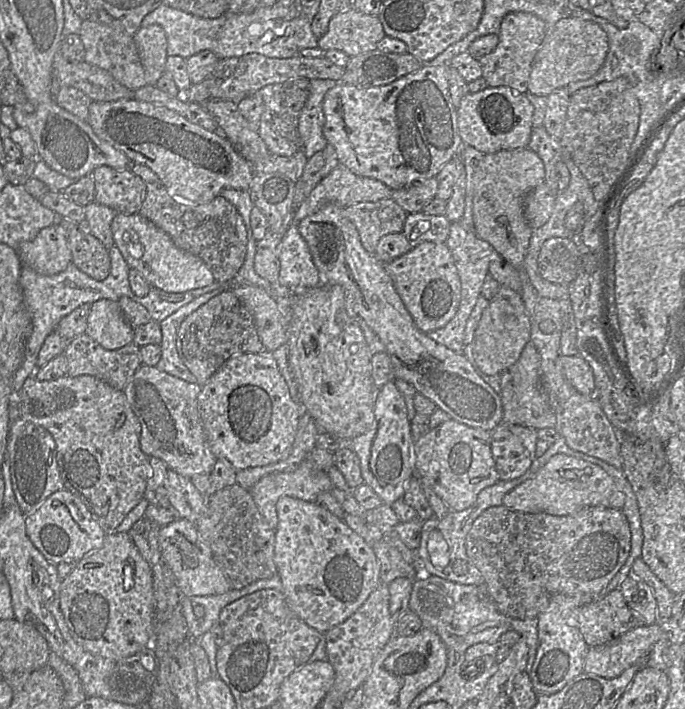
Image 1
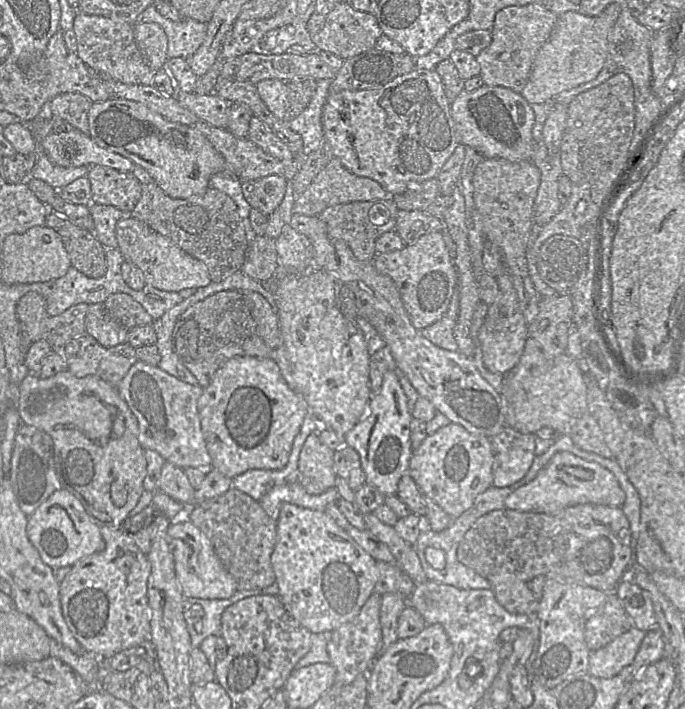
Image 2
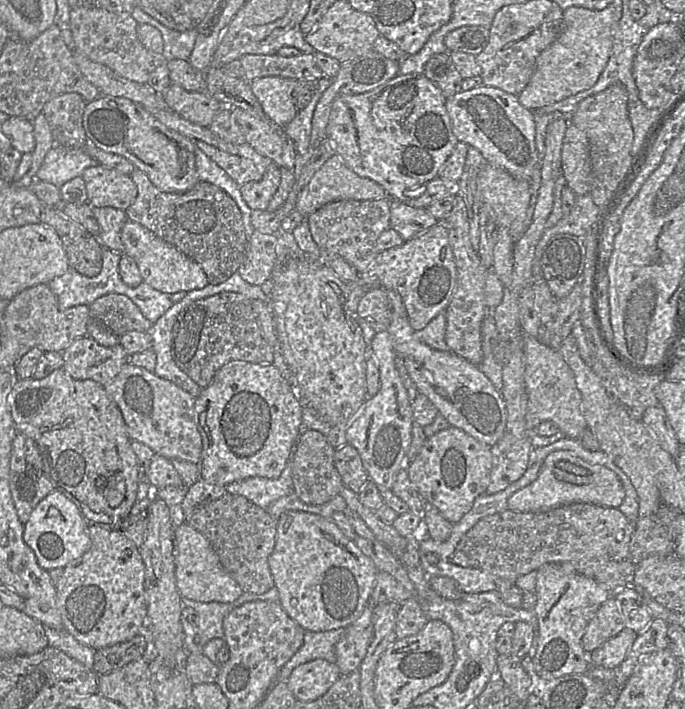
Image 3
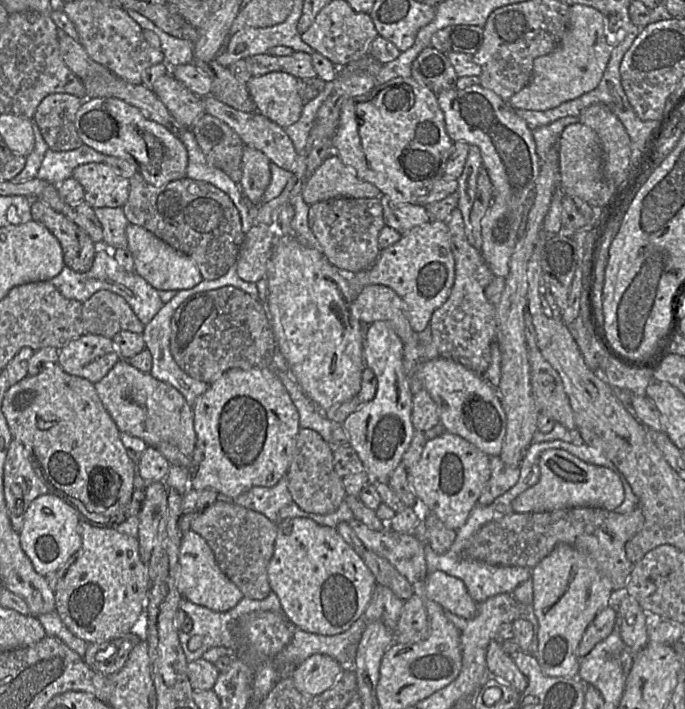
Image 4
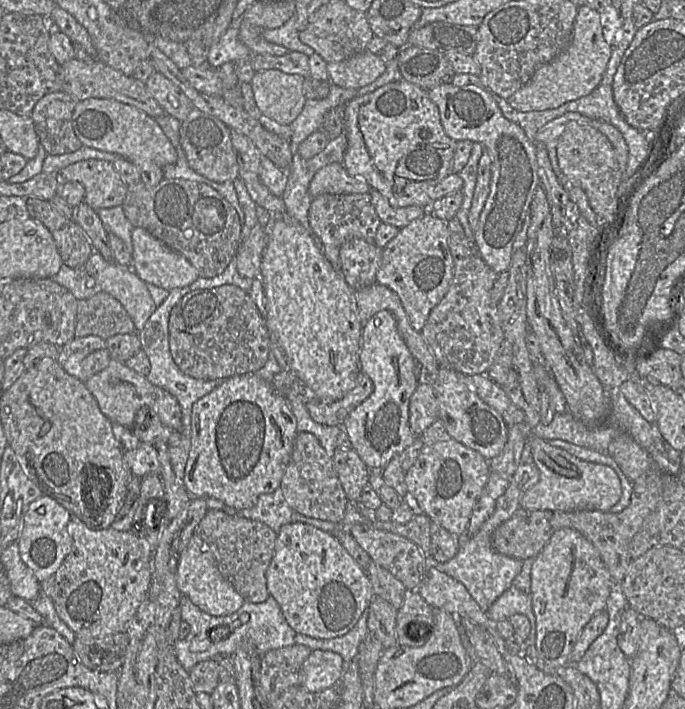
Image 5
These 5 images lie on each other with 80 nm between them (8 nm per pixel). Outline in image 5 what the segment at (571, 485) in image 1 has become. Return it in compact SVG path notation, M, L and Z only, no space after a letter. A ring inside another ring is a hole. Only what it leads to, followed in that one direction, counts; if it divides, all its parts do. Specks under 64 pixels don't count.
M533 434L527 444L539 470L538 482L520 499L520 509L527 511L599 510L608 512L621 497L621 483L615 471L605 465L580 460L568 452L552 447L546 440Z

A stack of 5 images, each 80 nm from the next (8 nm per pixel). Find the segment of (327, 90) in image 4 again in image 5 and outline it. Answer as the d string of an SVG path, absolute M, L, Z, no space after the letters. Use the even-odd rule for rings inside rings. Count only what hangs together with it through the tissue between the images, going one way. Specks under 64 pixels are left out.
M331 84L330 93L325 99L322 99L322 100L306 99L302 112L289 125L292 132L291 138L289 141L290 141L291 151L293 154L298 153L298 146L301 142L303 142L312 133L320 130L323 117L328 111L330 111L331 109L339 105L347 105L347 104L341 104L341 94L343 93L344 89L347 89L347 88L341 88L337 85Z

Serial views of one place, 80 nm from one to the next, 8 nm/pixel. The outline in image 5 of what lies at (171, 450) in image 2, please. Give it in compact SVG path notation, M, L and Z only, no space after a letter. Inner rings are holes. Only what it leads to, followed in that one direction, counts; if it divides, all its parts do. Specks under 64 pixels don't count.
M111 359L105 369L87 380L86 387L93 394L101 411L110 421L128 428L141 442L152 445L156 442L168 442L172 434L177 434L181 431L182 411L176 397L167 390L153 385L147 377L135 372L123 362Z

